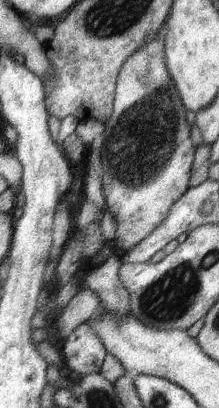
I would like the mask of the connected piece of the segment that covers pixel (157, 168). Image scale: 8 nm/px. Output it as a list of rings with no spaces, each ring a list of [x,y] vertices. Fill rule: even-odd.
[[[165,22],[163,26],[160,27],[159,34],[157,34],[149,43],[146,43],[143,47],[140,47],[135,54],[127,59],[120,69],[118,76],[116,77],[115,84],[115,95],[116,99],[114,99],[114,109],[112,109],[112,115],[110,115],[110,119],[106,120],[105,131],[102,133],[104,137],[104,142],[102,143],[100,159],[102,163],[102,168],[104,169],[104,173],[101,179],[103,193],[105,196],[105,201],[107,204],[107,211],[112,213],[113,219],[117,224],[116,234],[109,238],[112,243],[113,250],[115,253],[120,256],[122,252],[120,249],[126,252],[130,250],[132,247],[135,247],[142,239],[147,238],[149,234],[163,220],[166,218],[168,211],[171,210],[171,207],[174,206],[175,202],[183,196],[183,194],[190,187],[190,178],[191,178],[191,168],[194,163],[195,158],[195,149],[193,147],[191,141],[191,126],[186,121],[186,109],[184,108],[183,101],[180,100],[180,95],[178,89],[175,87],[175,81],[171,77],[171,73],[168,72],[167,69],[167,61],[166,61],[166,47],[165,47],[165,39],[168,34],[168,25]]]

